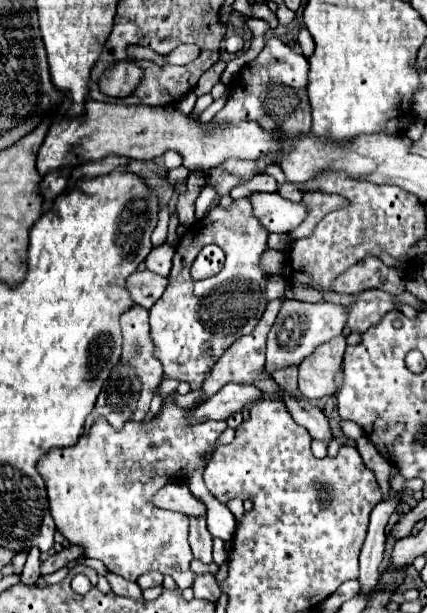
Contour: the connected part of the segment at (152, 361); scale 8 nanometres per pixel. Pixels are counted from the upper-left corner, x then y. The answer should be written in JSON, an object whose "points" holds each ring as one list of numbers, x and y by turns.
{"points":[[134,306,120,318,120,324,122,324,122,336,124,336,122,354,126,354,128,360,132,360,130,364,138,370,138,376,142,380,138,406,130,418,134,422,140,422,150,410,154,388,158,388,162,382,162,368,160,368,160,362,152,356,154,344,150,340,148,312,140,306]]}

